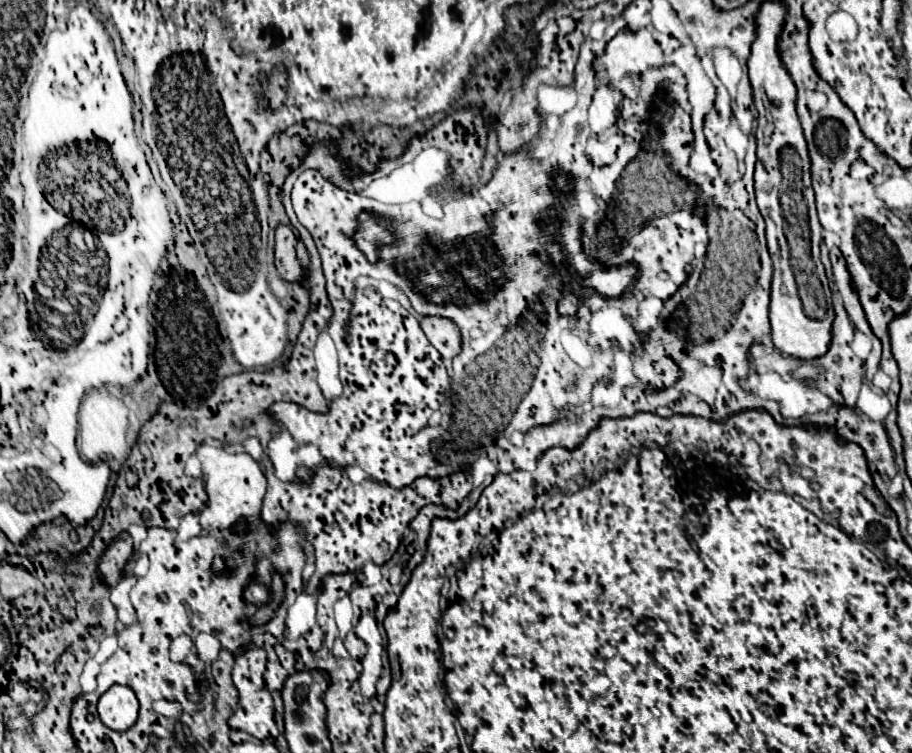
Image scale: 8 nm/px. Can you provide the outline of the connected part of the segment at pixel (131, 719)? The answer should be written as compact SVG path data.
M113 685L97 705L101 721L113 731L127 731L137 721L139 703L135 693L125 685Z

